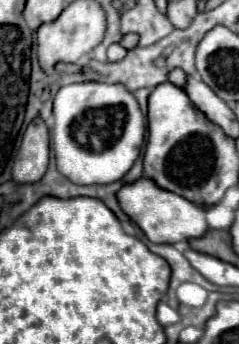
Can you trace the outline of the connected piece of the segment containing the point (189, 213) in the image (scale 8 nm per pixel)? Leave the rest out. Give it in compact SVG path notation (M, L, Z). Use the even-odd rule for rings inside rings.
M140 178L134 184L122 186L118 192L118 202L122 210L142 228L146 238L154 244L176 244L182 240L202 238L208 232L206 222L206 210L188 202L186 198L180 198L178 194L168 194L168 190L160 190L158 186L152 186L148 178Z

